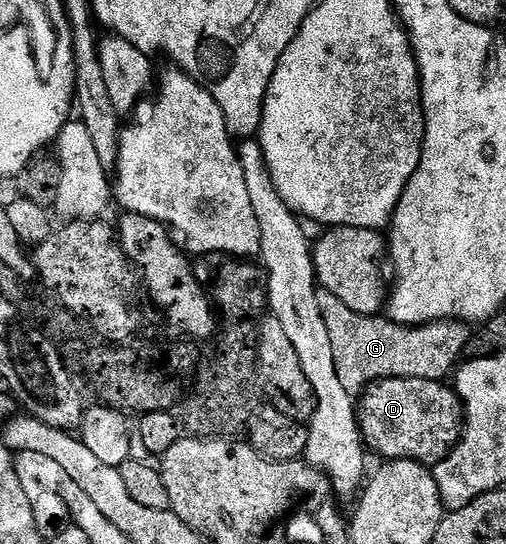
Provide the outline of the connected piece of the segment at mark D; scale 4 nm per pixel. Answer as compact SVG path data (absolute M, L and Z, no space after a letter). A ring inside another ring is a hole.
M381 379L365 388L357 407L357 422L362 440L370 452L378 451L382 460L414 459L417 463L436 465L461 442L467 422L462 396L448 382L440 379Z

